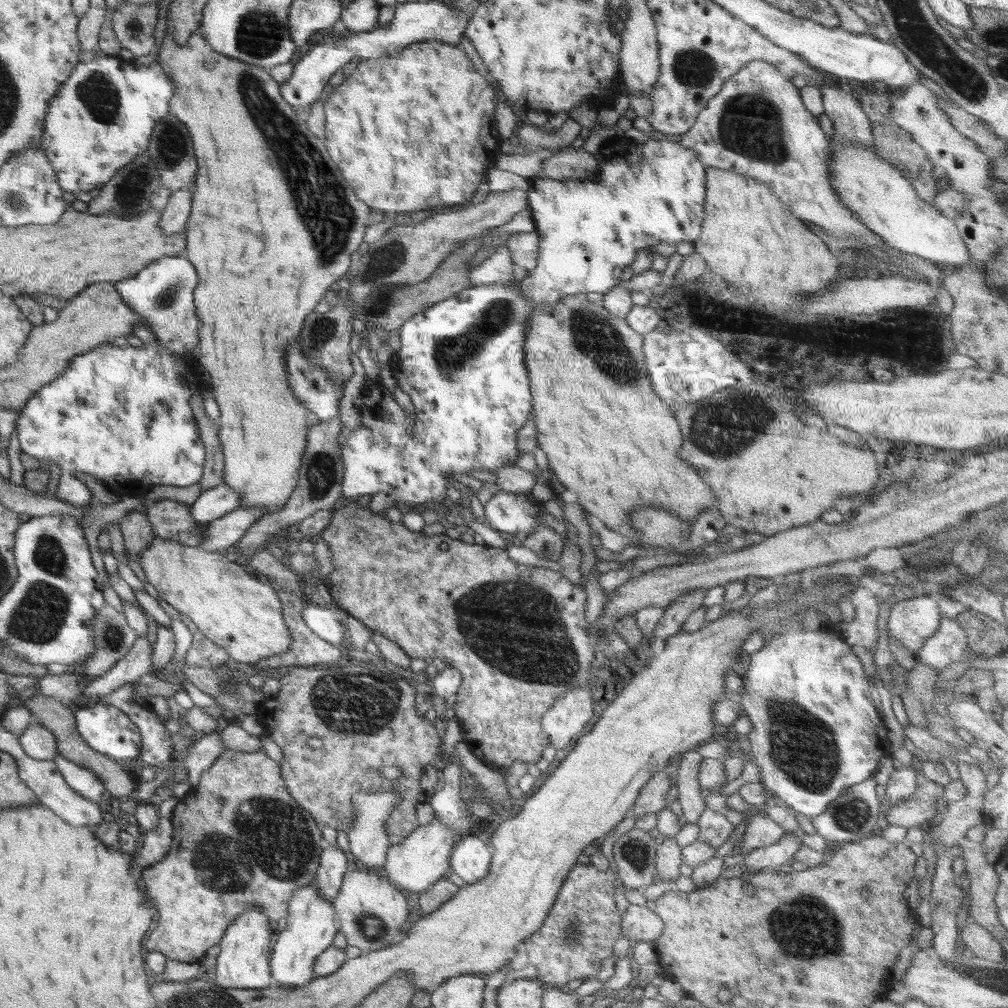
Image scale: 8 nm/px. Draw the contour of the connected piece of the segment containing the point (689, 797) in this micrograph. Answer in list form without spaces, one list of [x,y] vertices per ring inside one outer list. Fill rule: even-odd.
[[[697,749],[683,754],[678,764],[676,780],[678,785],[678,802],[682,806],[682,814],[686,823],[694,824],[705,809],[705,799],[702,797],[702,786],[698,784],[698,769],[705,760],[705,755]]]

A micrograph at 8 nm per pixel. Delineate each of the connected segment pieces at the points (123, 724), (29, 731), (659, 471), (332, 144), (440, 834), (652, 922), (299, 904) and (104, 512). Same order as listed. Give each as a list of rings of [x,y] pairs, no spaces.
[[[96,703],[92,708],[80,708],[75,712],[77,731],[84,739],[85,744],[93,750],[106,754],[124,765],[133,767],[142,751],[142,739],[138,727],[120,709],[104,703]]]
[[[38,724],[28,728],[18,737],[25,753],[36,760],[53,760],[58,756],[58,742],[54,732]]]
[[[584,293],[564,296],[564,298],[560,298],[558,304],[554,304],[554,306],[544,304],[544,310],[536,310],[532,314],[532,320],[528,322],[526,342],[524,342],[524,352],[526,352],[526,362],[524,363],[526,363],[528,374],[530,374],[530,390],[532,390],[533,398],[532,421],[536,423],[537,445],[546,453],[550,471],[558,477],[566,489],[576,494],[578,504],[584,507],[586,512],[598,517],[612,532],[616,532],[625,538],[634,539],[636,545],[640,544],[641,535],[640,532],[635,532],[633,526],[631,526],[631,513],[640,510],[640,508],[650,508],[650,506],[662,508],[662,510],[668,510],[670,514],[674,514],[683,522],[688,522],[687,524],[691,527],[699,514],[714,509],[714,502],[717,500],[710,484],[702,480],[702,477],[690,464],[686,464],[682,458],[676,456],[676,452],[680,450],[680,446],[684,442],[684,437],[682,437],[682,431],[680,431],[678,421],[673,412],[670,411],[670,407],[652,389],[652,381],[648,377],[646,363],[644,363],[642,342],[643,335],[638,334],[636,330],[632,330],[626,320],[616,318],[599,302],[589,301]]]
[[[424,40],[410,44],[404,51],[387,55],[385,58],[362,60],[357,65],[354,73],[343,80],[334,88],[334,91],[324,100],[325,111],[325,140],[330,156],[334,156],[334,162],[342,168],[344,178],[350,182],[354,188],[356,196],[366,202],[370,208],[376,208],[384,212],[418,212],[424,210],[423,215],[427,214],[426,208],[442,206],[442,204],[453,204],[454,207],[466,205],[474,196],[476,188],[482,183],[482,179],[500,155],[500,147],[504,141],[497,130],[495,120],[495,108],[501,101],[501,96],[482,75],[474,70],[473,63],[468,55],[458,45],[441,42],[442,40]]]
[[[433,818],[426,825],[420,825],[402,842],[391,845],[387,852],[384,866],[384,879],[394,884],[397,889],[406,892],[421,893],[434,882],[445,878],[450,873],[450,856],[458,838],[446,828],[438,818]]]
[[[631,904],[622,915],[621,934],[634,943],[656,941],[664,930],[662,919],[647,905]]]
[[[314,882],[294,892],[288,903],[288,916],[277,926],[270,954],[270,969],[276,988],[298,989],[315,980],[314,966],[318,956],[332,945],[338,932],[338,921],[333,904],[326,902],[314,888]]]
[[[121,498],[119,503],[115,504],[102,504],[97,499],[92,499],[90,502],[84,506],[87,506],[86,514],[82,518],[82,524],[84,528],[84,534],[86,534],[86,539],[88,546],[90,546],[90,556],[92,559],[92,564],[96,568],[102,568],[102,581],[105,584],[110,585],[108,572],[104,566],[103,551],[98,546],[98,536],[103,531],[103,527],[107,526],[110,521],[120,521],[127,512],[132,510],[133,502]]]

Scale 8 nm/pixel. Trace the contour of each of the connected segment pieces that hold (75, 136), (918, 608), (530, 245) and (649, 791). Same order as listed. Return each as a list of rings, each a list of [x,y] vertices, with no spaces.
[[[103,54],[90,62],[78,64],[49,102],[45,134],[41,141],[41,144],[46,144],[44,152],[46,156],[50,156],[50,164],[54,164],[53,169],[60,175],[62,188],[73,194],[100,189],[122,167],[132,163],[149,147],[152,130],[157,127],[157,121],[170,113],[172,96],[174,83],[158,63],[134,66],[134,62],[125,63],[118,56]]]
[[[923,594],[897,602],[891,608],[883,632],[890,633],[905,648],[919,651],[941,622],[937,597]]]
[[[536,232],[514,233],[508,236],[507,246],[518,269],[529,273],[536,268],[539,253],[539,238]]]
[[[665,769],[655,773],[638,793],[634,805],[628,809],[628,818],[640,818],[645,814],[659,813],[666,807],[666,794],[670,789],[670,777]]]

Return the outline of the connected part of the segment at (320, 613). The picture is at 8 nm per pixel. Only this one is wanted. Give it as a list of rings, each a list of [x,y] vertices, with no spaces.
[[[310,599],[301,614],[306,626],[326,642],[339,645],[346,637],[345,620],[349,615],[333,602],[328,606],[319,606]]]

